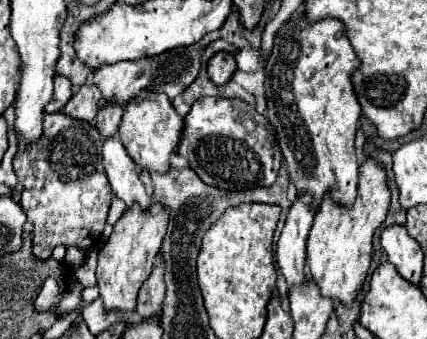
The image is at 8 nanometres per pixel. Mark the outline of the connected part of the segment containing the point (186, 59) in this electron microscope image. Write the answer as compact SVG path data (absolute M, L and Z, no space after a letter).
M192 44L192 46L180 46L176 50L168 50L164 54L152 56L152 58L142 58L140 62L118 62L110 66L102 66L94 72L92 82L100 88L102 100L100 104L106 104L110 100L126 106L128 100L136 98L140 90L148 88L152 92L164 92L170 100L174 100L178 94L182 94L200 74L202 68L202 44Z

